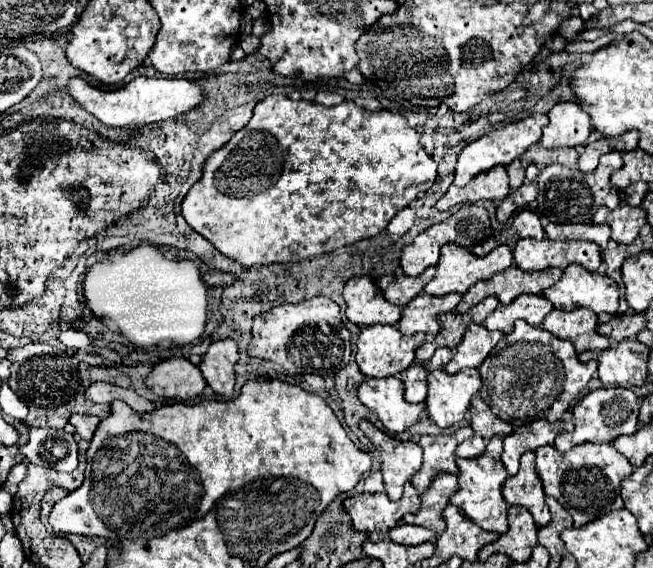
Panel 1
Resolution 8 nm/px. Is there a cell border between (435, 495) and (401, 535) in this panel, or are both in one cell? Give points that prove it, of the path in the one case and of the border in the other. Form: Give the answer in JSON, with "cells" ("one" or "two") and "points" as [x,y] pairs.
{"cells":"two","points":[[402,522],[413,524],[416,526],[423,526],[428,530],[433,530],[437,535]]}

